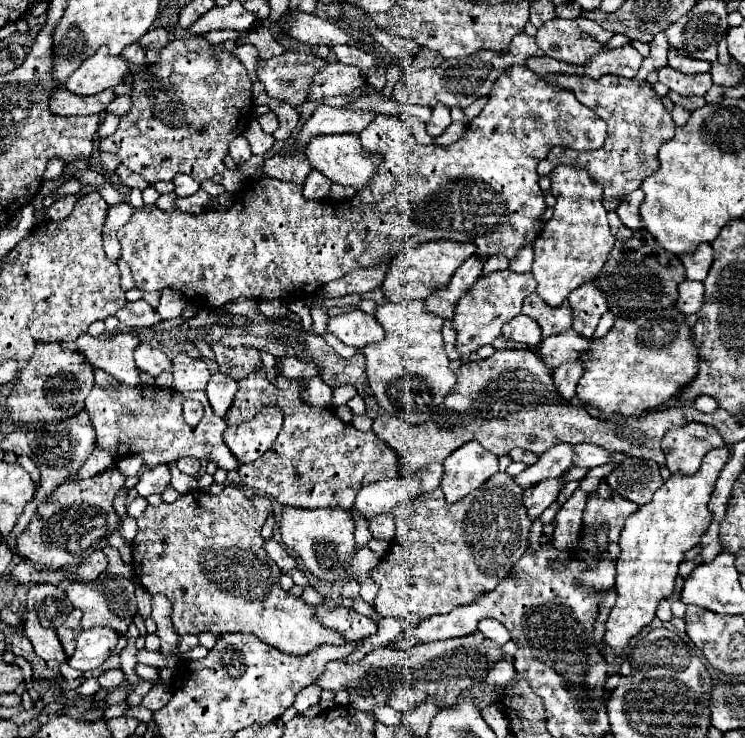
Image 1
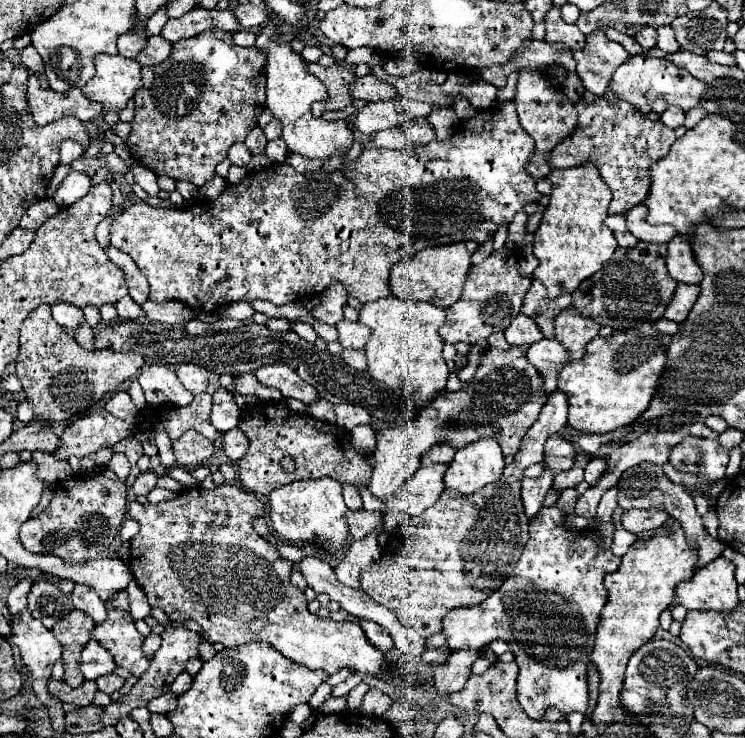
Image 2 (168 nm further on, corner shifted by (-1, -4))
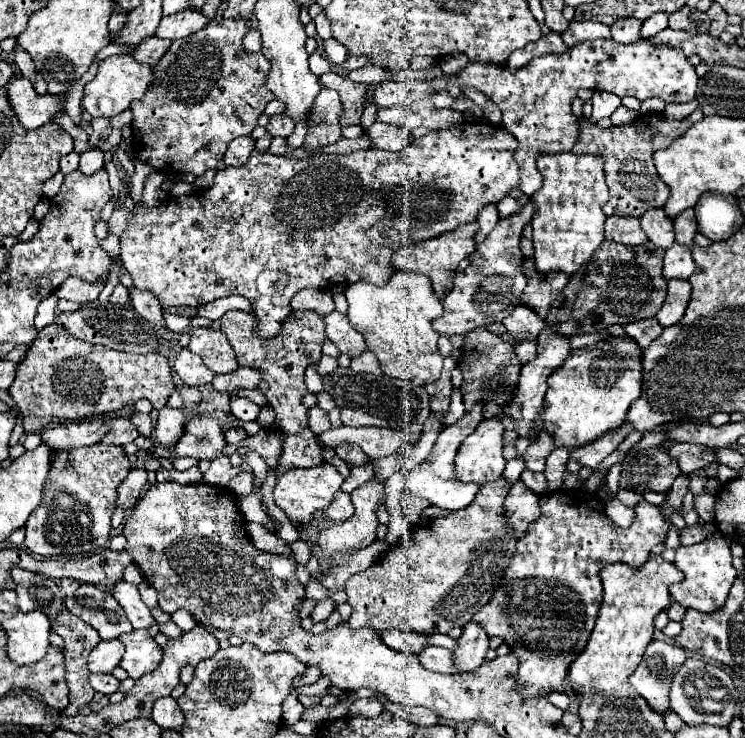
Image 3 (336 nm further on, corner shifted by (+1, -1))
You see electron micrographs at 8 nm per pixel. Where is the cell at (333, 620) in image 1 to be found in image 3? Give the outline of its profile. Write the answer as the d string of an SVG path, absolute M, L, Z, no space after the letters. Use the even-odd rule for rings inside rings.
M379 631L381 639L385 641L387 647L403 651L403 653L419 653L421 647L427 647L427 637L419 635L419 633L403 633L403 631Z

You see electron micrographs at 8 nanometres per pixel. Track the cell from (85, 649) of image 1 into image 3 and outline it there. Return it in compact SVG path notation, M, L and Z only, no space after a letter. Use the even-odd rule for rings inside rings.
M99 641L97 647L89 653L87 669L91 673L113 673L113 669L119 665L121 659L121 643L115 641Z

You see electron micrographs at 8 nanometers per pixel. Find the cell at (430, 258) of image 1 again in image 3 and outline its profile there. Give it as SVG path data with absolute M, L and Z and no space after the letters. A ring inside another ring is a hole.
M469 223L469 225L461 225L457 227L455 231L449 231L441 237L435 237L435 239L427 239L427 241L419 241L415 245L407 245L403 249L399 249L395 255L393 255L393 267L395 269L405 269L405 271L413 271L413 273L419 273L419 275L429 275L431 279L431 285L433 285L433 291L435 295L443 301L451 289L453 289L453 271L459 267L459 263L469 257L475 249L475 243L473 243L473 235L477 231L477 223Z

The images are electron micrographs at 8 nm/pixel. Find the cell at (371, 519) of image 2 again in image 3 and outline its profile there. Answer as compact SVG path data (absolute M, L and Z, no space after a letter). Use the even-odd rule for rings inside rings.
M337 491L333 503L329 505L329 511L317 513L317 519L319 519L321 515L323 515L323 517L329 517L329 519L335 521L335 523L343 523L343 521L351 519L351 517L353 517L353 503L351 503L351 499L349 499L349 493Z

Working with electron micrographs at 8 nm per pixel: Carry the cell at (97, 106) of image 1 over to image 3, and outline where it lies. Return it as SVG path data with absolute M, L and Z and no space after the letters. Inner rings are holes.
M17 77L7 85L9 99L13 103L15 113L19 115L19 121L27 129L37 129L45 123L49 123L55 115L59 115L65 109L67 95L39 95L33 89L33 83L27 77Z

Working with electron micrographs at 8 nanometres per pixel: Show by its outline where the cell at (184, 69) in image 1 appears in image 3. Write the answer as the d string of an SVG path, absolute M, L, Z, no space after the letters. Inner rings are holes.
M215 17L201 31L171 43L169 51L153 69L155 81L139 101L131 103L131 149L135 159L151 165L163 175L193 173L195 177L201 177L207 169L215 169L217 163L223 161L227 143L231 139L251 135L251 131L257 127L257 117L265 111L265 105L273 99L273 93L265 87L265 71L269 71L265 57L261 53L249 53L241 45L247 31L249 27L245 19Z

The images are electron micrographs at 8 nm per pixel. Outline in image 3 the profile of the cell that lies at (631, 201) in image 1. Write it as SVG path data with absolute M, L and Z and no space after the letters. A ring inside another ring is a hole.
M649 209L645 215L639 217L641 221L641 229L645 231L647 239L651 243L655 243L657 247L671 247L675 241L675 233L673 233L673 221L665 219L663 209Z

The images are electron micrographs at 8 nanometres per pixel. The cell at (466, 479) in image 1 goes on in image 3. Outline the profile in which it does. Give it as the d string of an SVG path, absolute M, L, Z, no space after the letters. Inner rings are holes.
M489 419L489 421L481 421L477 425L477 429L467 435L455 455L455 477L459 481L465 481L465 483L489 483L489 481L495 481L503 475L503 469L505 469L505 459L501 455L501 449L503 449L503 427L501 423L497 423L497 419Z

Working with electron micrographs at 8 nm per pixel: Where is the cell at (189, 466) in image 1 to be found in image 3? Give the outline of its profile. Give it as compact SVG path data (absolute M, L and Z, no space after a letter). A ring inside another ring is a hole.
M163 407L159 411L159 419L157 419L157 425L155 425L155 437L161 445L169 447L169 445L175 445L181 435L185 431L185 417L179 409L169 409L169 407Z

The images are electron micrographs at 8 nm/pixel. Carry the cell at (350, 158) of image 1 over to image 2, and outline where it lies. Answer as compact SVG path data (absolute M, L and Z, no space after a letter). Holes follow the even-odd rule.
M265 6L269 22L263 28L261 36L257 36L257 48L267 50L267 64L265 64L265 74L267 74L267 110L273 112L275 118L281 120L283 124L283 140L291 152L303 154L311 160L327 160L335 152L347 152L353 144L353 132L347 128L347 122L343 120L323 120L315 118L311 114L311 104L317 102L327 102L329 94L327 88L323 86L321 80L317 80L313 74L307 70L307 62L301 58L301 54L293 52L293 48L285 42L273 42L281 36L281 30L275 22L275 14Z

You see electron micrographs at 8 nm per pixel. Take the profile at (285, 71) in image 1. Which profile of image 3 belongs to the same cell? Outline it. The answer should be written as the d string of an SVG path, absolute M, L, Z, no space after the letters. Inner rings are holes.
M325 73L319 77L323 87L329 87L329 89L335 89L341 97L341 103L343 103L343 115L339 119L341 127L347 127L347 125L357 125L361 121L361 115L363 115L363 101L365 101L365 91L367 91L367 85L363 83L355 83L339 73Z

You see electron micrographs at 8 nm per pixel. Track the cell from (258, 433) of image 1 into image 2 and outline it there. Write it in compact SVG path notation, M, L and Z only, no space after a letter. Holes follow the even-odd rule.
M233 428L233 430L225 432L225 436L223 436L223 450L225 450L225 454L231 460L239 462L245 456L247 448L249 448L249 440L239 428Z

